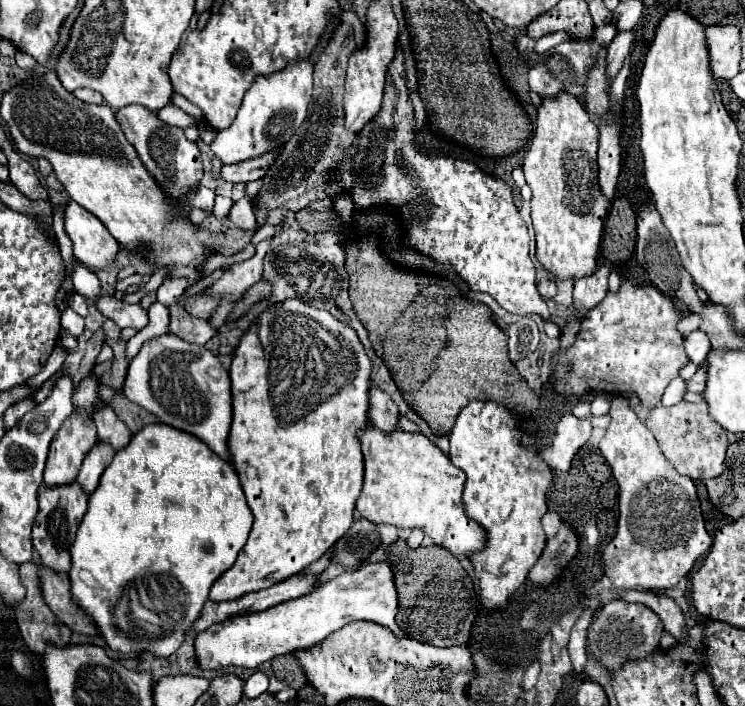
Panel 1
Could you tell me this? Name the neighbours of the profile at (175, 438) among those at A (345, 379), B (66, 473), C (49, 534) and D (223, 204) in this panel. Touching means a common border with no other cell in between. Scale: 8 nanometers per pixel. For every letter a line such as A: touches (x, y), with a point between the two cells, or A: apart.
A: touches (249, 530)
B: apart
C: touches (76, 533)
D: apart

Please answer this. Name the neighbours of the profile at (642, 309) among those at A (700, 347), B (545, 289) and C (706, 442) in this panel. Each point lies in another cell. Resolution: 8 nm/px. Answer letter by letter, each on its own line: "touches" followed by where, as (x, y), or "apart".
A: touches (685, 350)
B: apart
C: touches (652, 407)

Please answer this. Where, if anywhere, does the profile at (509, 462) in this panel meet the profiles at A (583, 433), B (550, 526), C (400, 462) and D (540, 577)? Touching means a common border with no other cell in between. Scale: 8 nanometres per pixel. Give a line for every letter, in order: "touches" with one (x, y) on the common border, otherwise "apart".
A: touches (545, 461)
B: touches (542, 525)
C: touches (463, 506)
D: touches (535, 562)

